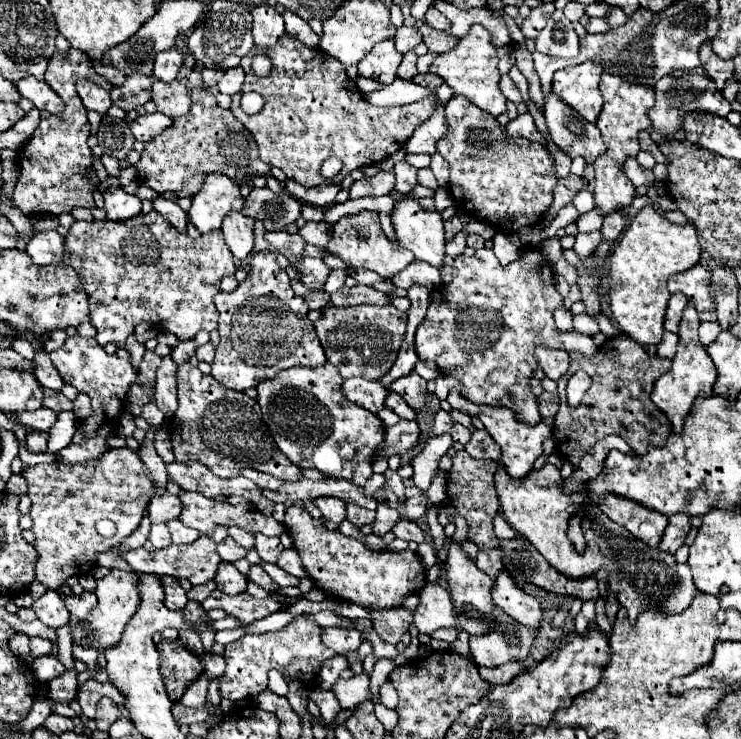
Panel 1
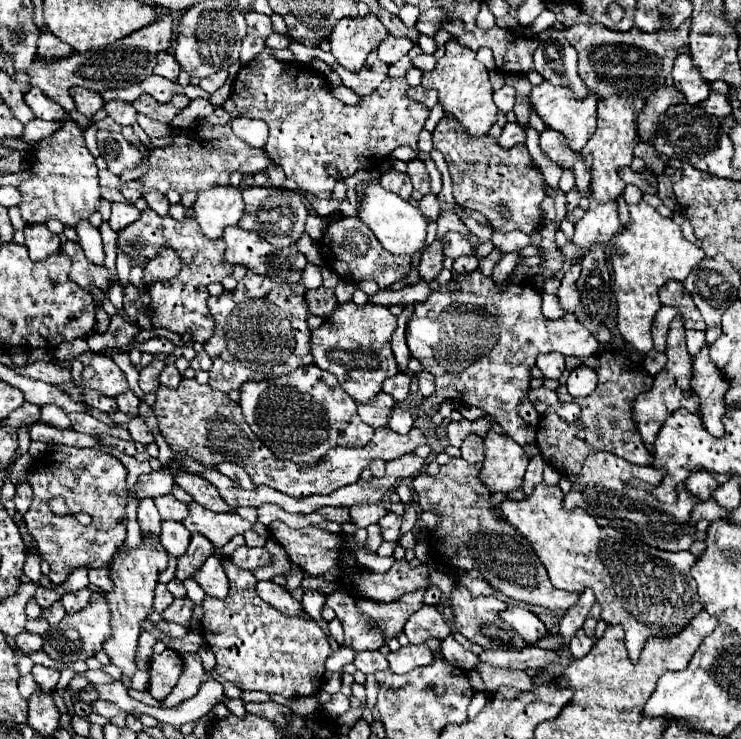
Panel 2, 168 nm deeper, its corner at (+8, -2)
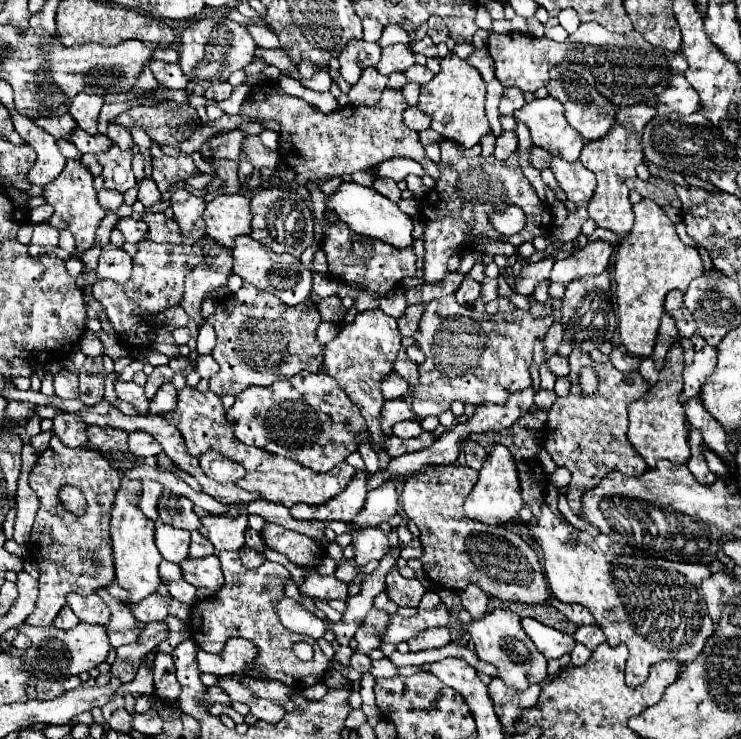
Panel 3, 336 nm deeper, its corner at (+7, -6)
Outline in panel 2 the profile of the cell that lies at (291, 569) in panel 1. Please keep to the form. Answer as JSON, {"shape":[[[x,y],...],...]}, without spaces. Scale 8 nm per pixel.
{"shape":[[[242,546],[230,558],[232,558],[232,562],[236,566],[246,568],[246,570],[254,570],[254,568],[270,564],[270,554],[268,554],[266,548],[248,548],[248,546]]]}

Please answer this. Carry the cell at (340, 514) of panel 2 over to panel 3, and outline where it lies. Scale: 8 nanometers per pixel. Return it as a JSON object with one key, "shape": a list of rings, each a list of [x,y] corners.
{"shape":[[[355,472],[353,480],[341,492],[341,496],[319,504],[319,506],[307,506],[305,503],[297,503],[290,508],[290,513],[295,520],[321,520],[321,522],[331,522],[331,520],[341,520],[341,522],[351,522],[363,508],[367,490],[365,490],[365,480],[367,472]]]}

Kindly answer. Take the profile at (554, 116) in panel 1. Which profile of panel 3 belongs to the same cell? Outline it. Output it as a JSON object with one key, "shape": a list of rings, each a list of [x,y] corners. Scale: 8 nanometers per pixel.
{"shape":[[[553,156],[551,172],[555,174],[567,198],[575,202],[577,208],[585,208],[595,190],[593,172],[589,172],[581,162],[565,162],[559,156]]]}

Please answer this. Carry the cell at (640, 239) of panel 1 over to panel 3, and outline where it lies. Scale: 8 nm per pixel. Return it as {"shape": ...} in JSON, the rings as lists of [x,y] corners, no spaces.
{"shape":[[[641,200],[633,204],[635,226],[617,246],[615,256],[615,294],[617,294],[617,314],[619,314],[619,334],[621,344],[629,354],[639,358],[649,358],[653,354],[659,320],[663,314],[665,296],[679,288],[685,292],[689,282],[703,272],[703,262],[697,248],[685,246],[673,222],[667,214],[653,202]]]}

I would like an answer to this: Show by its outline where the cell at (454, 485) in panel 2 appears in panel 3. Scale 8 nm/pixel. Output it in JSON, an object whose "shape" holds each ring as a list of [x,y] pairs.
{"shape":[[[429,466],[425,472],[413,474],[403,486],[403,510],[417,524],[423,544],[423,570],[427,576],[451,590],[463,590],[467,584],[477,584],[485,594],[523,604],[551,606],[553,592],[543,574],[541,562],[519,534],[507,524],[489,526],[461,516],[463,502],[477,482],[477,472],[469,466]]]}

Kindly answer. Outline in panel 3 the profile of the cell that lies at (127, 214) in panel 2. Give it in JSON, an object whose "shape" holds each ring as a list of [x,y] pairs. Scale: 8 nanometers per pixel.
{"shape":[[[131,216],[129,218],[121,218],[115,228],[125,236],[127,242],[139,242],[147,232],[147,224],[143,220],[135,220]]]}

